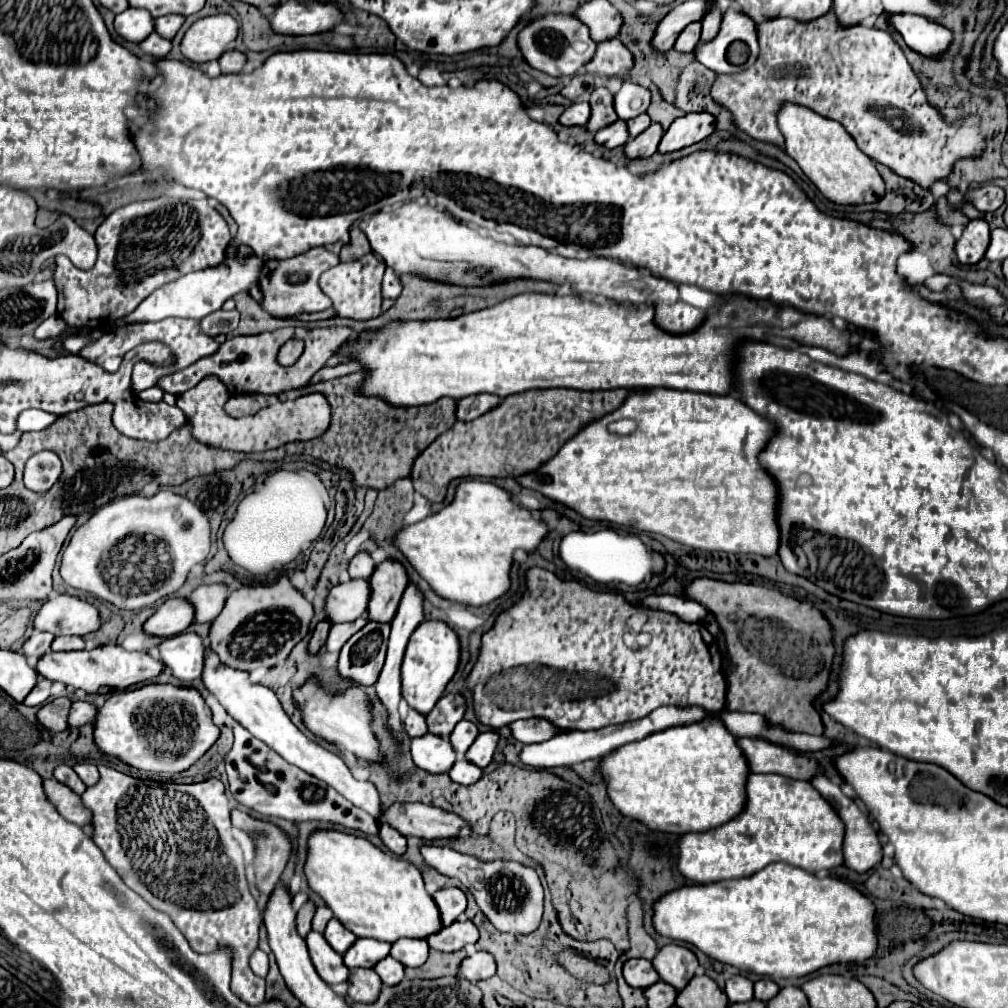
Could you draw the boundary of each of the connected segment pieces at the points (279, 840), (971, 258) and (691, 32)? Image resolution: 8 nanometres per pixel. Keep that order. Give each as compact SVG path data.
M232 808L232 824L240 826L256 846L254 872L256 886L266 896L276 888L292 854L292 842L284 830L272 822L258 820L238 808Z
M970 220L962 238L956 242L956 256L960 264L978 264L990 244L990 228L986 220Z
M694 22L694 24L688 24L682 34L678 36L674 48L678 52L694 52L696 44L700 42L700 22Z

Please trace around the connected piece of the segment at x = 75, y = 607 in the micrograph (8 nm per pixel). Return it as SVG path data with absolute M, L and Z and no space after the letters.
M52 596L34 616L34 626L36 630L50 632L54 636L62 634L92 634L98 632L102 622L100 622L100 612L94 604L74 598L74 596Z

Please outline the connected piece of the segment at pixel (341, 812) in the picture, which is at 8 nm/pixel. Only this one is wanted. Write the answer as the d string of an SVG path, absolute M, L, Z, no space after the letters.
M232 722L232 730L234 730L234 746L226 756L226 774L230 782L230 792L238 802L242 802L248 808L254 808L256 812L280 816L294 822L320 820L340 824L348 830L360 830L364 834L380 832L380 826L376 828L376 818L372 818L358 806L352 806L352 802L342 798L342 794L338 794L326 782L282 760L282 756L270 750L262 740L254 738L238 722Z

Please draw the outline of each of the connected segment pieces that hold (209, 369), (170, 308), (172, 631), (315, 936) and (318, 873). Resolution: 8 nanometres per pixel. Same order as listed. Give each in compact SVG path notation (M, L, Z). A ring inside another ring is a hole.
M280 328L280 330L274 330L274 332L262 332L262 334L256 334L256 336L234 336L234 338L226 340L216 354L190 364L188 368L180 370L178 374L162 378L158 382L158 388L162 388L164 392L180 396L186 390L194 388L202 378L212 374L212 376L216 376L224 382L224 386L228 388L228 392L232 396L234 394L280 394L280 392L286 392L286 390L306 386L310 382L310 378L326 364L326 360L332 358L350 338L352 338L350 328L314 328L314 330ZM290 338L306 340L306 348L304 348L304 354L300 356L300 360L294 366L282 368L276 362L276 352Z
M256 256L250 258L236 258L226 260L216 266L216 268L206 268L200 272L190 272L162 288L158 288L154 294L150 294L132 314L128 314L123 320L124 324L136 324L136 322L158 322L170 316L176 318L192 318L192 320L202 320L204 316L216 312L222 308L222 304L232 298L234 294L242 290L252 290L252 286L258 286L259 277L263 262Z
M168 598L162 606L158 606L156 614L144 624L144 632L160 638L170 638L184 632L192 622L194 606L190 606L188 598Z
M310 930L306 938L308 938L308 952L318 976L330 986L346 982L350 970L342 962L342 956L336 950L332 950L332 946L326 942L324 934Z
M318 830L308 840L308 862L306 878L310 888L334 910L334 916L352 930L358 938L376 938L384 942L396 942L398 938L428 938L442 930L442 920L434 898L426 892L420 870L400 856L390 856L380 848L372 846L366 838L336 832Z

